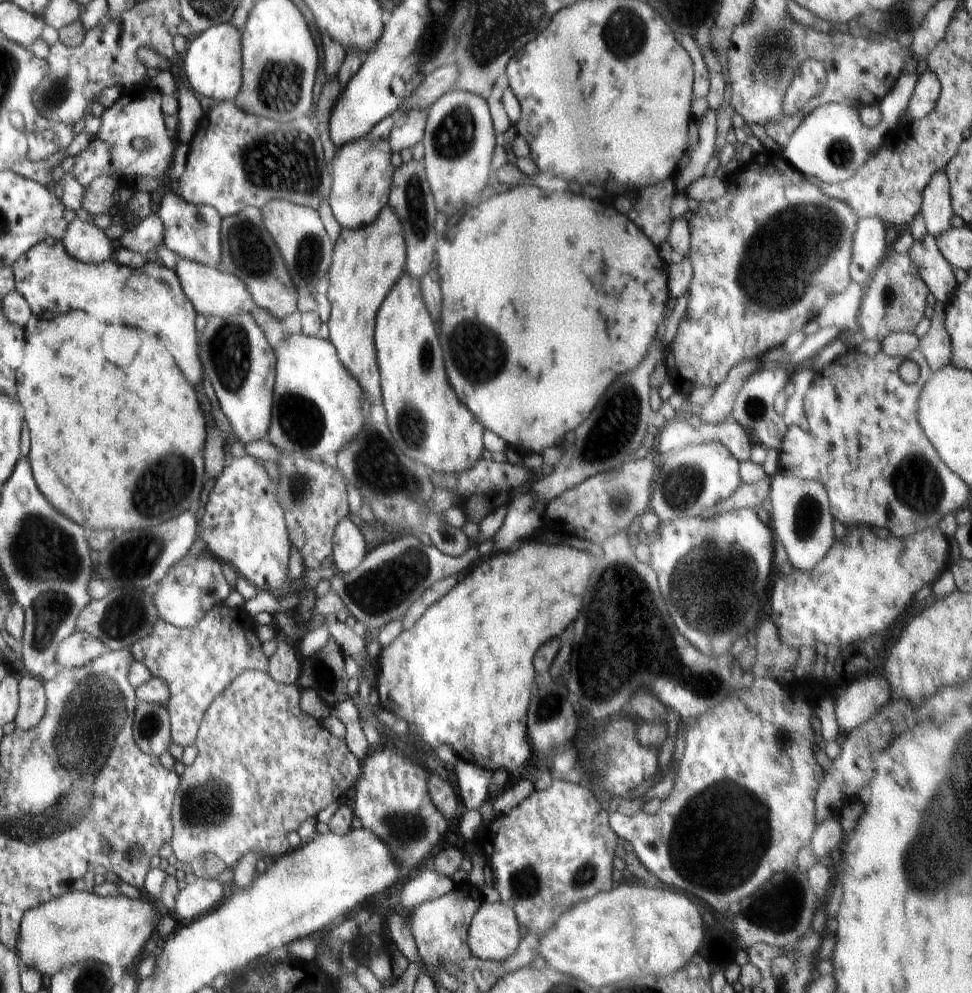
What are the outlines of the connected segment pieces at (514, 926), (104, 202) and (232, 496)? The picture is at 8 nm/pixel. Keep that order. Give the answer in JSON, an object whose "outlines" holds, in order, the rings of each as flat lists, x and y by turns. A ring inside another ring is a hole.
{"outlines":[[[502,901,481,903,468,929,472,956,500,962,510,958,521,941,516,913]],[[100,177,94,180,90,186,84,189,82,207,91,216,104,216,116,202,114,190,120,188,121,182,118,177]],[[253,456,234,458,222,469,209,495,199,522,198,550,212,554,222,564,232,564,238,575,262,591,278,592,279,600,296,589,287,577,291,540,273,487,263,461]]]}

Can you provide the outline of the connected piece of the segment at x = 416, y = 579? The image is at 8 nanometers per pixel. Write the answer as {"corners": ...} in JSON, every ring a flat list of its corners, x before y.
{"corners":[[406,535,367,552,357,569,343,574,335,572,325,587,331,588,340,597,357,622,362,622,368,629,381,629,385,624,403,617,408,607,432,584,456,576,459,571,472,566,478,556,481,554,476,546,459,557,451,557,432,544,423,544,418,535]]}

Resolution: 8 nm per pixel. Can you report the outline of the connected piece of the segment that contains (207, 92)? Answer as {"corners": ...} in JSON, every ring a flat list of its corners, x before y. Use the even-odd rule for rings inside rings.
{"corners":[[232,23,214,25,192,36,186,46,184,74,190,86,212,102,234,103,240,92,243,81,241,34]]}

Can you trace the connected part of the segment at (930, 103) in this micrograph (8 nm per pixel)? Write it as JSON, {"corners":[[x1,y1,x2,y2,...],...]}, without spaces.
{"corners":[[926,70,915,84,906,113,913,120,923,119,927,114,934,110,936,101,940,96,941,84,936,74]]}

